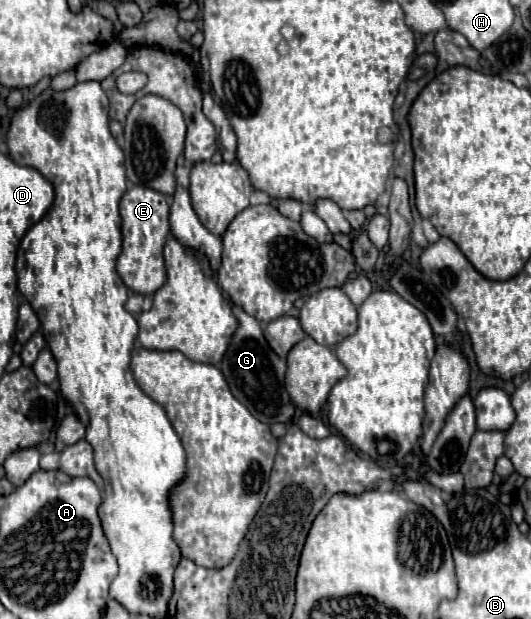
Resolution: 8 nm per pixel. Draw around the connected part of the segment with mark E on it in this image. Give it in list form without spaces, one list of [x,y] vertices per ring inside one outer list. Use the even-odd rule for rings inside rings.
[[[134,185],[132,189],[128,189],[120,201],[124,243],[122,243],[122,253],[116,261],[116,269],[124,285],[136,293],[152,295],[156,289],[160,289],[166,283],[162,247],[170,233],[168,213],[170,207],[166,203],[166,195],[142,185]]]

